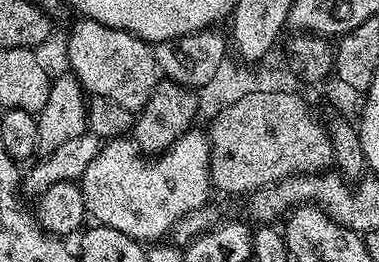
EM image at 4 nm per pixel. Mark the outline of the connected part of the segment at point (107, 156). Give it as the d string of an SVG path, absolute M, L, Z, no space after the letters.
M193 126L154 158L140 152L131 138L106 141L97 158L89 162L81 181L88 217L104 228L121 230L140 242L168 235L179 220L204 207L213 193L211 183L211 138Z

